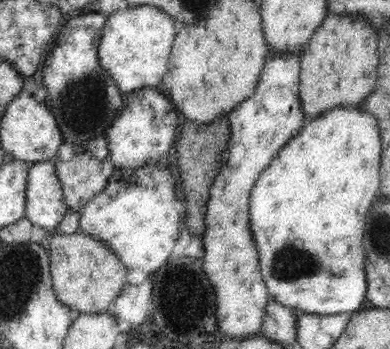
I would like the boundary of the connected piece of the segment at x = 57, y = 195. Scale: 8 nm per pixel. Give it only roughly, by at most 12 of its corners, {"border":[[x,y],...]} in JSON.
{"border":[[54,160],[27,174],[25,217],[57,229],[67,206]]}

